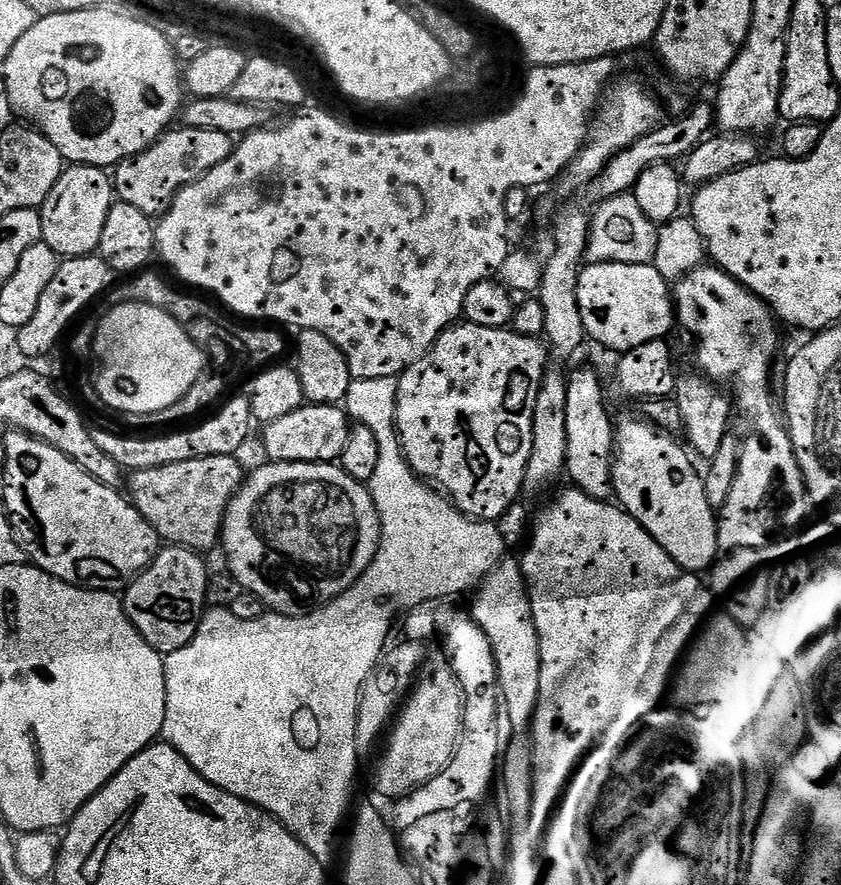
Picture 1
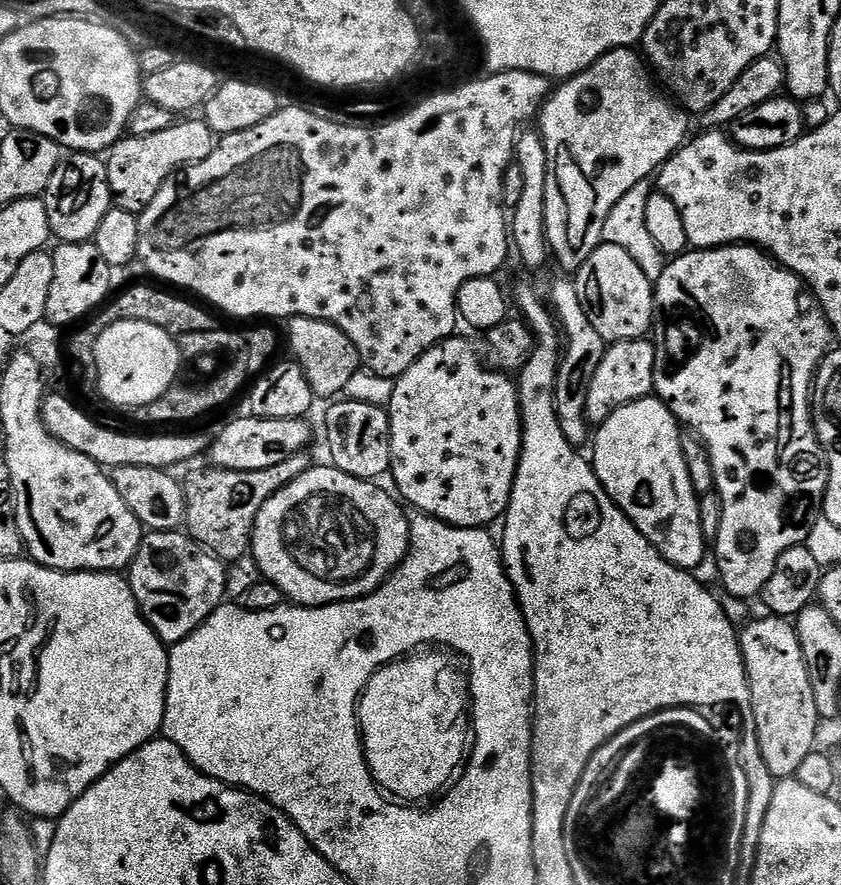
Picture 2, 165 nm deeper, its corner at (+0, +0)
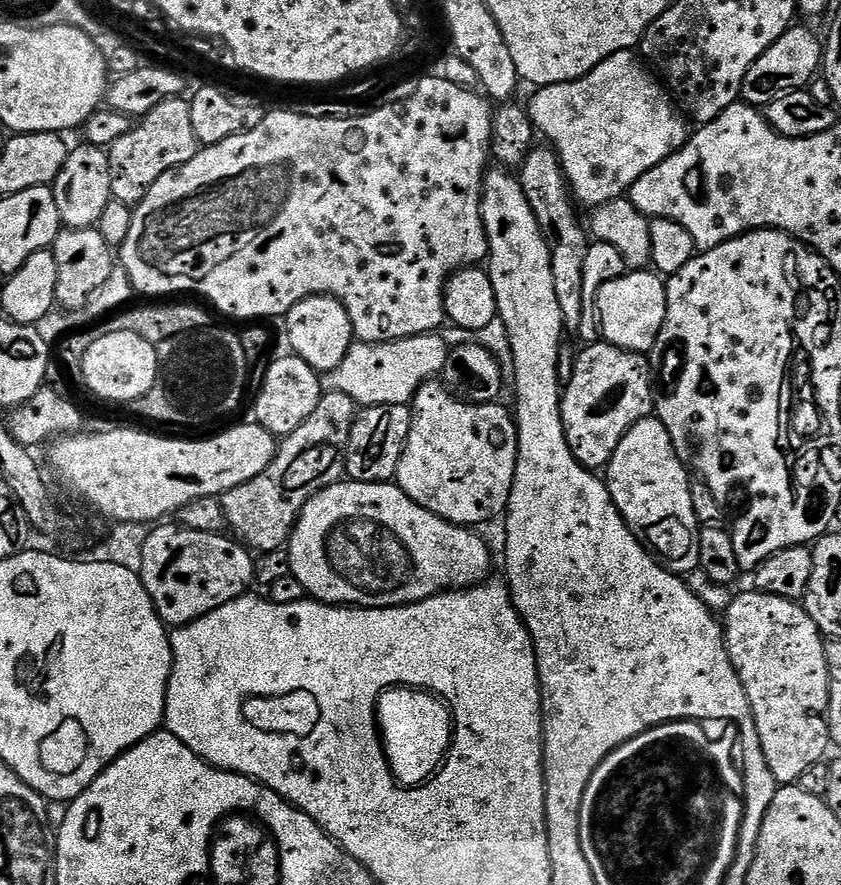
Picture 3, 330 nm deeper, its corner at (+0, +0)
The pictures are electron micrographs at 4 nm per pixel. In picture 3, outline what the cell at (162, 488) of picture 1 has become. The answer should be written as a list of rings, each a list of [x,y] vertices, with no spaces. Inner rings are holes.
[[[324,392],[314,414],[294,434],[279,441],[270,466],[258,478],[250,478],[250,482],[242,482],[242,486],[234,486],[234,490],[219,497],[225,522],[235,539],[260,554],[279,552],[287,545],[306,502],[323,488],[341,483],[345,475],[344,452],[357,411],[357,404],[346,394]]]

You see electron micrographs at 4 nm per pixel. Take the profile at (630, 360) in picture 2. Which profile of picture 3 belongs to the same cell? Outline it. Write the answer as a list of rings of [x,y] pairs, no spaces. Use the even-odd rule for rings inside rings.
[[[592,342],[576,360],[572,368],[572,377],[567,377],[560,397],[562,422],[566,430],[566,442],[578,458],[583,468],[593,470],[607,469],[612,460],[614,450],[618,450],[618,442],[629,432],[639,420],[647,420],[654,412],[654,368],[649,357],[639,356],[631,352],[631,347],[621,346],[616,342]]]

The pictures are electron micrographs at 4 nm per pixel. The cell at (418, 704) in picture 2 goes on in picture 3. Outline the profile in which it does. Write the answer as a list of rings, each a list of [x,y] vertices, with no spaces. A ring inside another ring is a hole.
[[[399,681],[397,685],[386,686],[386,690],[380,695],[380,701],[376,703],[376,722],[380,730],[380,743],[384,745],[384,756],[388,760],[388,765],[392,771],[392,777],[396,780],[396,785],[401,791],[423,791],[427,787],[433,787],[442,778],[442,770],[447,770],[451,764],[456,763],[456,754],[454,752],[457,741],[457,735],[462,731],[462,718],[444,697],[444,692],[432,689],[427,683],[420,685],[413,682]]]

